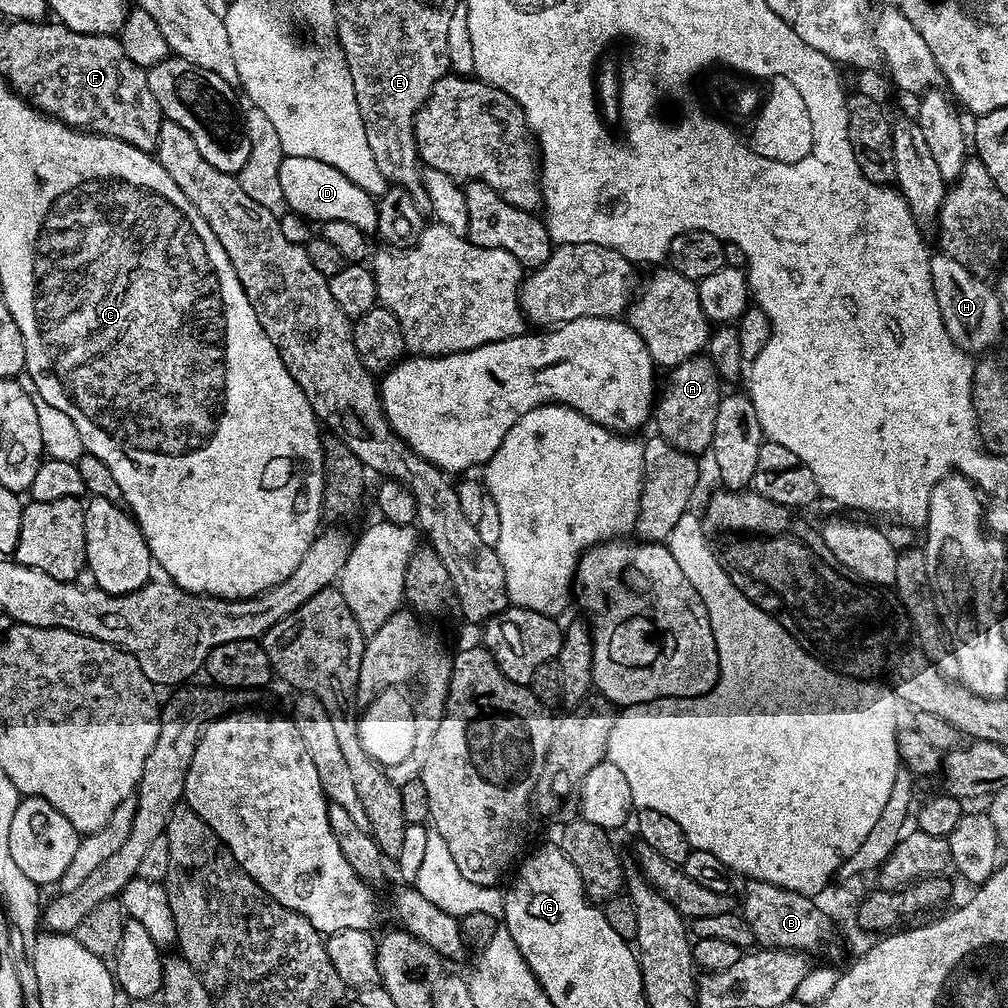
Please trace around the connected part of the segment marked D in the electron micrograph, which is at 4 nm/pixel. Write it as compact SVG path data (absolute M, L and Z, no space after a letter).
M305 155L285 156L279 166L282 194L291 211L304 219L323 224L326 221L351 222L358 229L375 231L377 224L377 201L360 186L355 186L340 170L335 170L326 162Z

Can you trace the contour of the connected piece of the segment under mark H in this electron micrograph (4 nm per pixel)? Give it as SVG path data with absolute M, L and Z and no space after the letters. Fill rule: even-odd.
M943 254L931 257L930 282L934 282L934 298L938 298L938 310L946 326L946 334L963 352L984 352L1000 340L1004 332L1004 308L997 289L988 285L987 279L975 276L966 266L954 262Z

